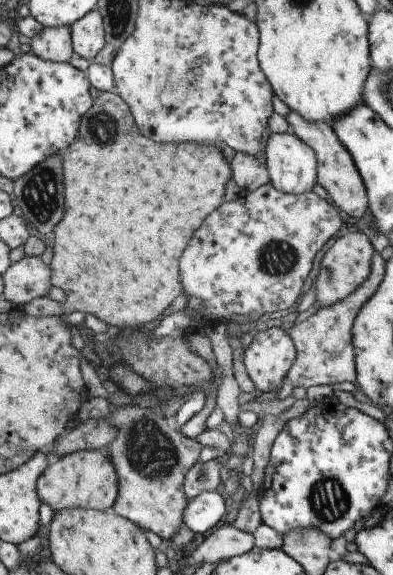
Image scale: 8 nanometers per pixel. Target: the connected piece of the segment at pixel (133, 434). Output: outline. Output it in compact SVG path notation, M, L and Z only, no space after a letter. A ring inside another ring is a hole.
M90 397L83 399L76 413L76 418L79 421L104 418L117 429L115 438L106 447L107 456L111 459L117 475L117 496L111 507L114 513L125 517L141 530L152 531L164 543L171 543L170 537L183 526L182 516L188 500L183 492L183 481L186 472L197 461L202 446L194 439L187 438L177 430L171 429L166 423L165 417L160 413L149 408L138 407L133 403L116 407L108 403L106 398Z

